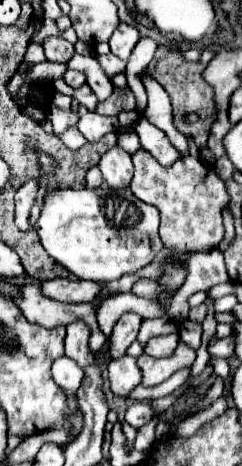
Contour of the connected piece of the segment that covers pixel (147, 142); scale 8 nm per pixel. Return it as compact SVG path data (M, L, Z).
M142 117L134 126L137 133L140 145L146 151L156 158L161 165L165 163L173 163L179 157L183 157L175 147L171 144L166 134L152 125L145 117Z

